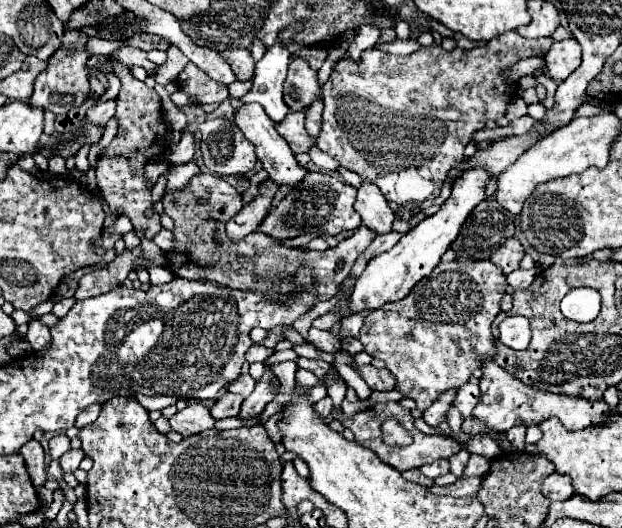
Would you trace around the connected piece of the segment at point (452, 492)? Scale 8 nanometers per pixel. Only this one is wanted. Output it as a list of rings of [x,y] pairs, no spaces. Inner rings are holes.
[[[459,478],[451,486],[431,486],[429,490],[437,496],[475,496],[481,486],[481,478]]]

